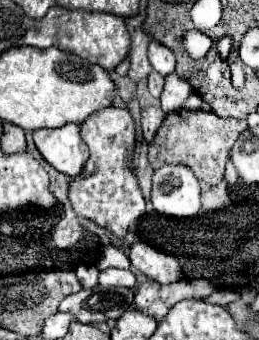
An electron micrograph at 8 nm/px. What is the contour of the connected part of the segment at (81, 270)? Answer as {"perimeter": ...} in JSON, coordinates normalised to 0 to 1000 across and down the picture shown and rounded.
{"perimeter":[[[301,779],[293,785],[293,809],[317,832],[324,850],[355,850],[378,832],[378,791],[371,785],[340,785],[340,779]]]}

